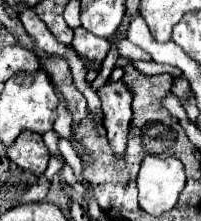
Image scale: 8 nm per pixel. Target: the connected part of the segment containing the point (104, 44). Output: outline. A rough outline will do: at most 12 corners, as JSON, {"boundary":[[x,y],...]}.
{"boundary":[[75,28],[73,50],[101,64],[111,44],[85,28]]}

